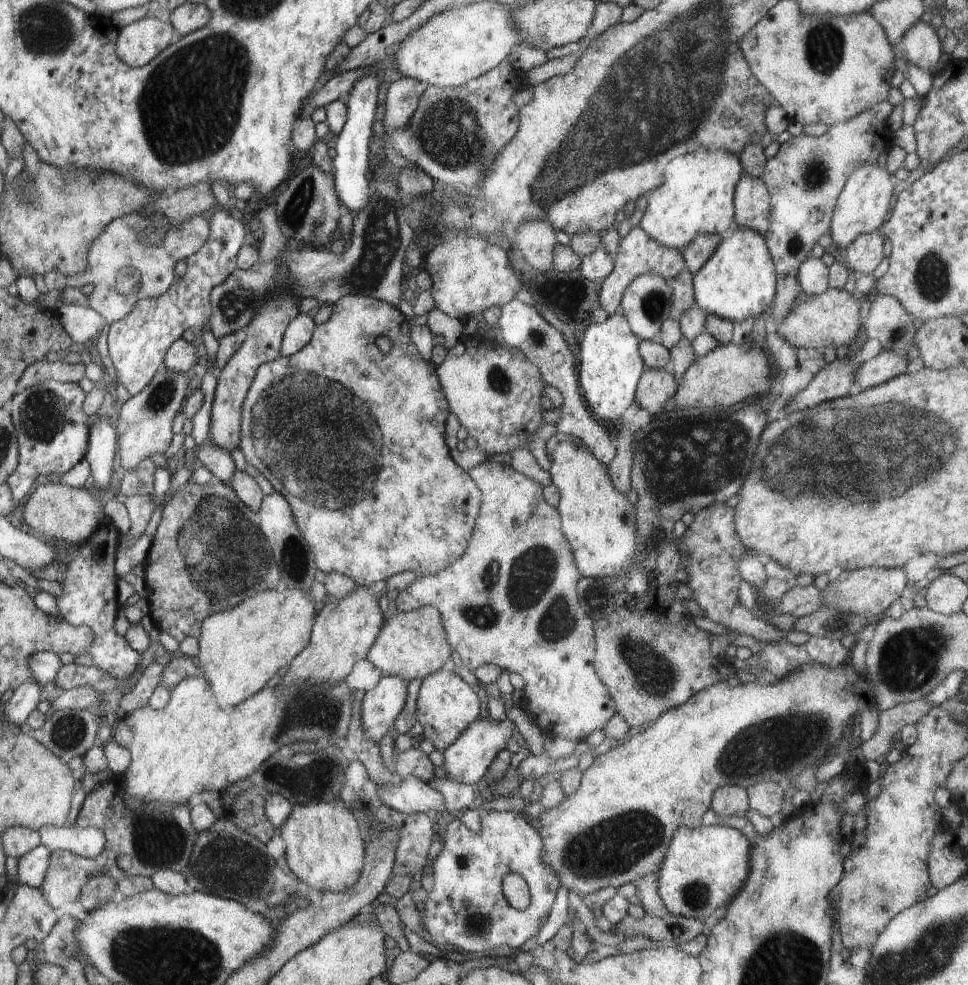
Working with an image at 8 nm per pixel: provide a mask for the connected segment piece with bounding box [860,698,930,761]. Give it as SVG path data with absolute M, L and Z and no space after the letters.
M924 699L902 703L894 708L879 711L878 728L875 735L860 744L865 760L878 760L895 747L900 731L906 724L916 724L917 720L929 711L930 706Z

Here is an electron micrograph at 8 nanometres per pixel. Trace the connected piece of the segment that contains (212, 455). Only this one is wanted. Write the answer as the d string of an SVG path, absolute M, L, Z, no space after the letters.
M210 439L199 446L198 458L212 472L214 479L230 486L232 477L237 471L231 454L214 446Z

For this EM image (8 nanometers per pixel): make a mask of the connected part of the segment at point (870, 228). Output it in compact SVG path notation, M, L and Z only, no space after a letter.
M878 164L859 166L849 177L838 195L835 209L831 218L829 233L833 244L838 249L844 250L855 241L861 234L880 231L881 225L888 218L891 212L893 193L897 193L894 188L895 181L892 175Z

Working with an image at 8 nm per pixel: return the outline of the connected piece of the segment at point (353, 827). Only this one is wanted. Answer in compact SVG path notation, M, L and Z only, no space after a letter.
M344 801L294 805L281 836L286 843L285 859L297 880L306 882L318 894L343 893L360 879L364 860L364 842L358 824Z

